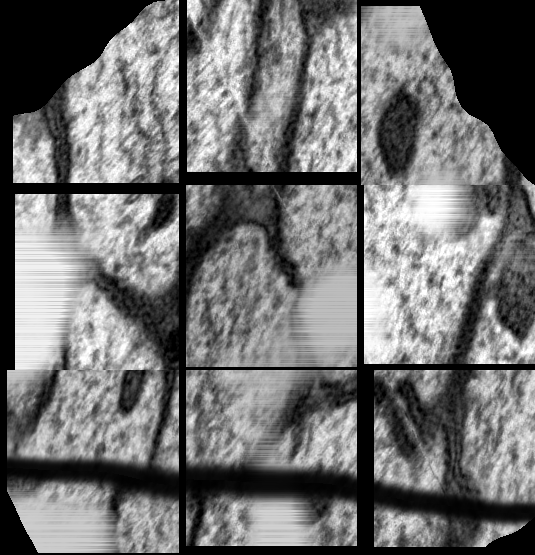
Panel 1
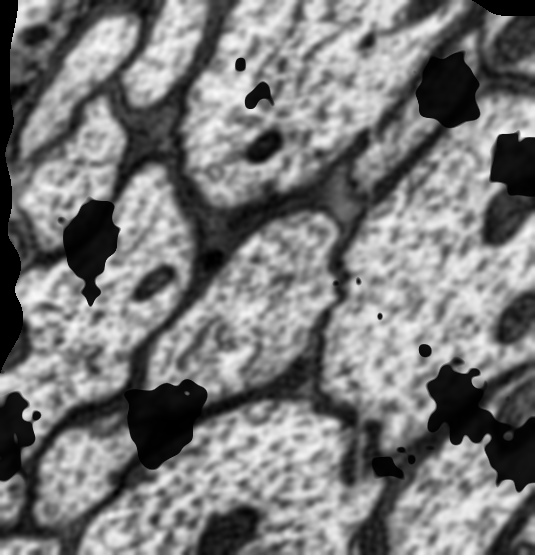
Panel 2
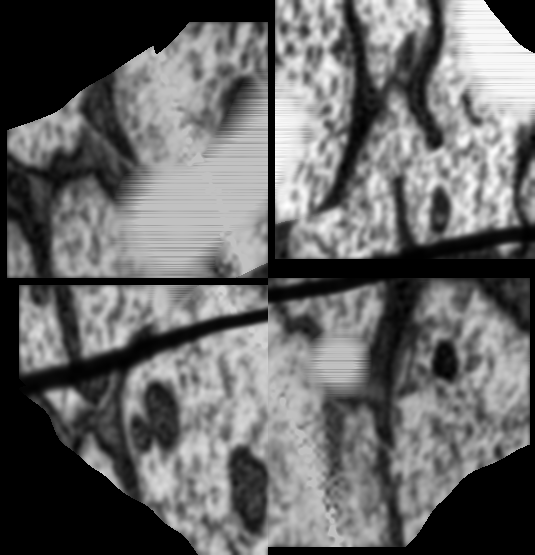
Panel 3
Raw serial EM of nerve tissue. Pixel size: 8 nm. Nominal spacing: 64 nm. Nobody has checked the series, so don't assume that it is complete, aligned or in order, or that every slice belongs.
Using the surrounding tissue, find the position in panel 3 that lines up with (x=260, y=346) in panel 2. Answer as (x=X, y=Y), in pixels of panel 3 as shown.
(x=321, y=249)

